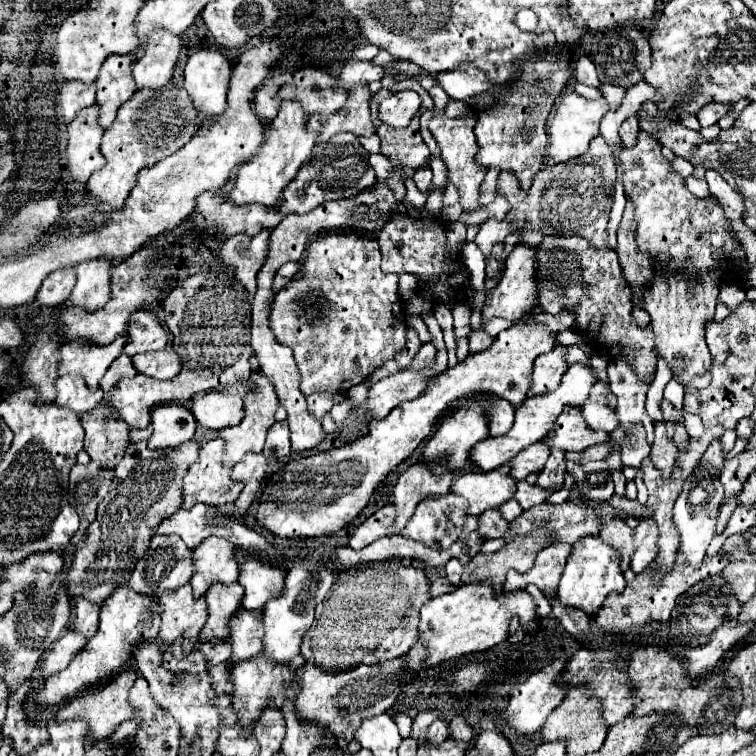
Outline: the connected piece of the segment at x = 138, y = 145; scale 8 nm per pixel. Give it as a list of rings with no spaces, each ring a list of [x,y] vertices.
[[[165,85],[161,89],[141,89],[127,103],[121,105],[113,125],[105,131],[101,141],[101,153],[107,159],[105,167],[95,171],[87,183],[89,195],[99,203],[107,203],[113,209],[123,209],[129,191],[135,185],[135,177],[141,169],[147,169],[163,157],[181,149],[195,133],[195,109],[185,89]]]

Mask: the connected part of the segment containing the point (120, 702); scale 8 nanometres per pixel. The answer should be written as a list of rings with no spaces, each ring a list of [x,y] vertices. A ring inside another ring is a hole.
[[[125,671],[125,673],[119,673],[119,675],[111,677],[111,681],[105,687],[91,689],[91,691],[85,691],[85,693],[77,695],[75,699],[71,699],[67,705],[63,705],[59,709],[57,721],[63,723],[63,721],[69,721],[69,719],[83,719],[83,721],[87,721],[87,731],[89,731],[89,735],[95,743],[107,739],[121,721],[127,721],[127,719],[133,717],[133,707],[129,705],[127,695],[129,695],[129,689],[133,687],[135,679],[137,679],[137,673]]]

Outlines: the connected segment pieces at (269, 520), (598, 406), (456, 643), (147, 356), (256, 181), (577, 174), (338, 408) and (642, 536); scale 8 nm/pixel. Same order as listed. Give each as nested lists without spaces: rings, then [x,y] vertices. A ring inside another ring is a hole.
[[[535,307],[533,313],[517,321],[511,329],[501,331],[489,349],[471,353],[465,361],[437,375],[427,393],[423,393],[419,399],[397,405],[381,421],[371,421],[369,435],[343,447],[289,461],[265,483],[259,497],[257,523],[265,531],[283,539],[319,539],[325,535],[335,535],[343,527],[351,525],[361,509],[369,503],[373,489],[391,469],[405,461],[421,441],[433,435],[439,417],[447,417],[447,411],[481,393],[503,397],[513,407],[521,407],[527,399],[535,357],[551,351],[555,347],[555,333],[569,329],[573,319],[575,317],[569,311],[563,311],[557,319]]]
[[[597,381],[585,401],[585,405],[581,407],[583,411],[583,419],[589,425],[589,429],[593,431],[607,431],[613,433],[617,429],[617,417],[615,411],[611,411],[605,403],[605,383]]]
[[[469,583],[457,587],[445,595],[433,597],[423,605],[421,619],[419,619],[419,641],[427,645],[427,655],[423,659],[423,667],[439,665],[453,657],[469,655],[475,651],[485,651],[501,641],[507,639],[509,633],[509,619],[517,615],[525,631],[535,631],[537,613],[533,597],[527,591],[515,593],[501,593],[499,597],[493,595],[489,585]]]
[[[161,349],[151,353],[139,353],[131,357],[135,369],[153,379],[173,379],[179,375],[181,361],[173,349]]]
[[[283,101],[277,117],[267,127],[265,141],[259,147],[261,151],[239,167],[233,191],[229,195],[235,205],[259,203],[267,209],[279,207],[279,201],[283,197],[283,189],[289,185],[289,181],[293,177],[297,177],[299,169],[311,159],[311,149],[315,145],[317,135],[309,133],[305,129],[305,125],[307,125],[307,117],[305,117],[301,105],[297,101]]]
[[[599,135],[591,141],[589,151],[583,157],[577,157],[573,163],[559,163],[541,169],[533,185],[527,193],[521,187],[513,173],[500,173],[497,179],[497,195],[505,197],[511,203],[505,219],[487,219],[479,225],[479,233],[475,237],[477,247],[483,251],[485,259],[491,257],[491,249],[497,243],[505,243],[507,235],[519,235],[519,243],[527,247],[535,247],[541,243],[539,231],[545,235],[561,235],[571,237],[579,235],[593,243],[595,247],[605,245],[607,237],[607,221],[609,211],[613,207],[613,189],[617,179],[617,165],[613,157],[613,147]]]
[[[346,396],[341,403],[335,404],[329,413],[333,420],[338,422],[339,425],[347,417],[351,407],[351,399],[349,399],[349,396]]]
[[[651,519],[639,521],[639,525],[633,529],[633,543],[635,543],[635,553],[631,555],[631,571],[641,573],[651,559],[657,553],[657,527],[653,525]]]

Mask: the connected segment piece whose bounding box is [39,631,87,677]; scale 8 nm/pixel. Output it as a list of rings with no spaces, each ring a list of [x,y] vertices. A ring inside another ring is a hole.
[[[67,631],[61,639],[53,643],[47,653],[43,653],[43,659],[39,663],[39,673],[41,677],[49,677],[61,669],[65,669],[71,661],[71,657],[81,651],[87,645],[87,639],[75,631]]]

